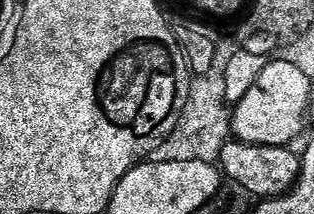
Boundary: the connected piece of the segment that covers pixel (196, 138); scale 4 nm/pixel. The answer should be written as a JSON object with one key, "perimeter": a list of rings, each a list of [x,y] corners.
{"perimeter":[[[220,72],[201,75],[189,86],[187,103],[175,131],[158,149],[151,151],[147,158],[151,163],[207,163],[220,162],[223,147],[231,140],[231,121],[228,116],[221,117],[223,108],[222,93],[224,79]]]}

